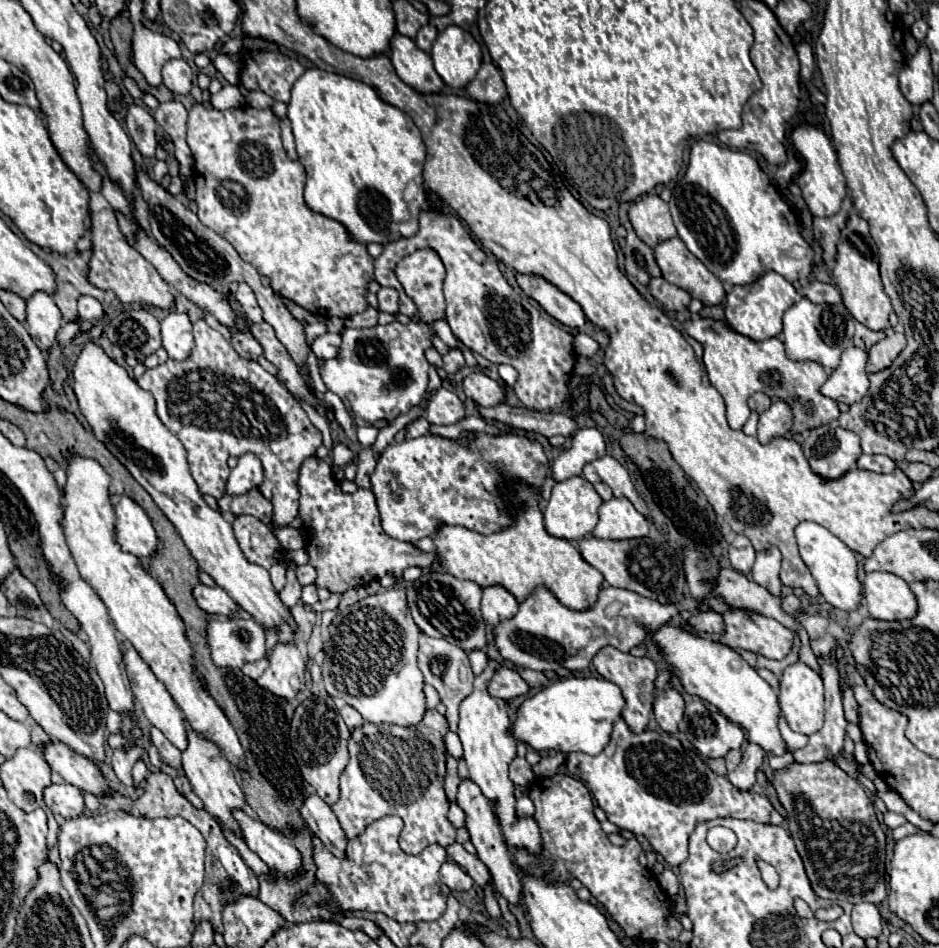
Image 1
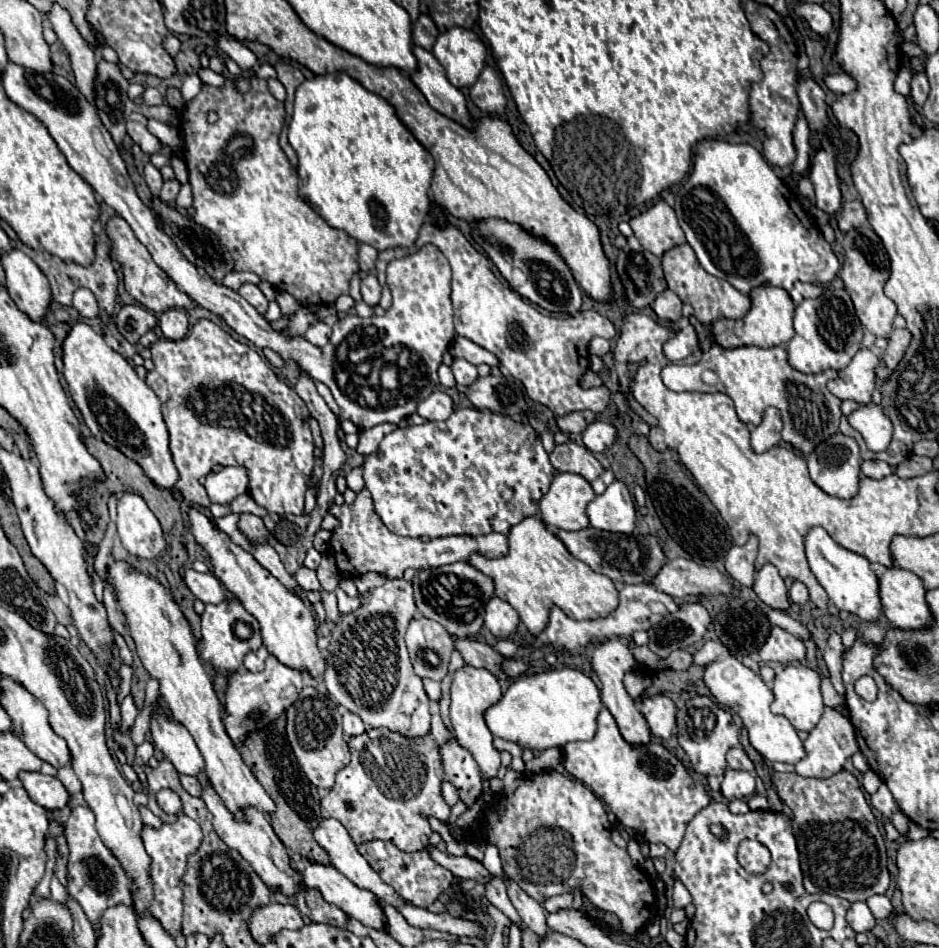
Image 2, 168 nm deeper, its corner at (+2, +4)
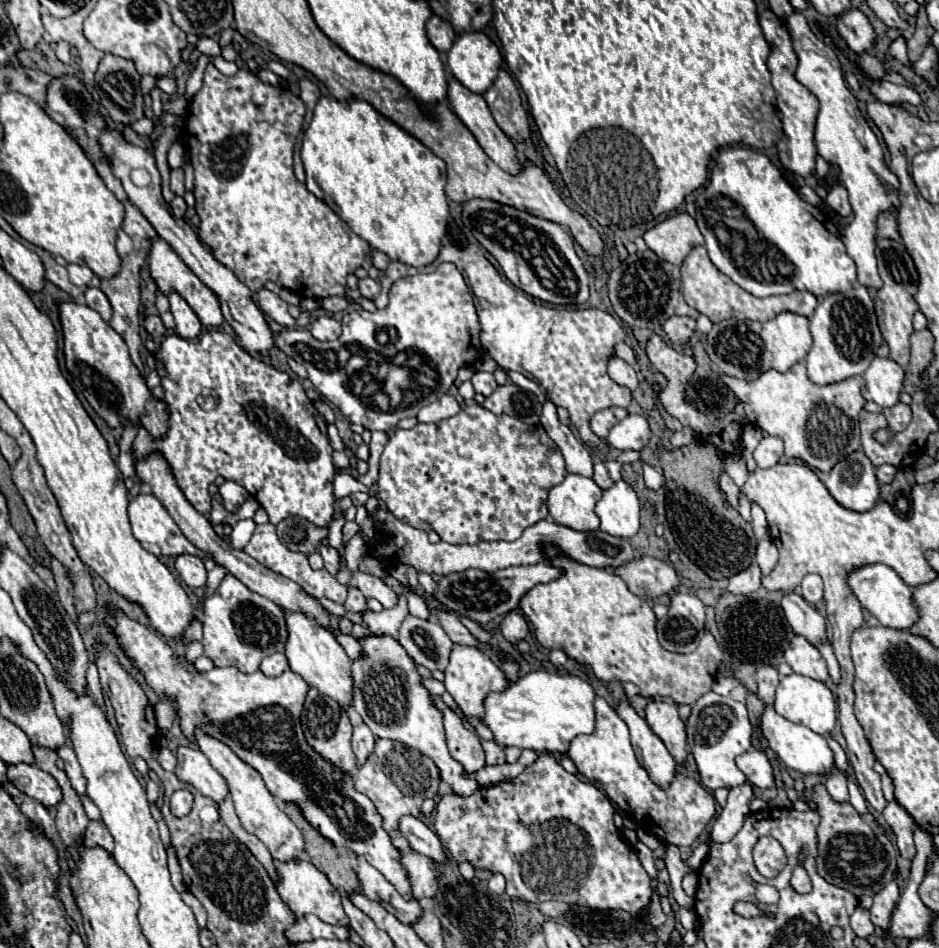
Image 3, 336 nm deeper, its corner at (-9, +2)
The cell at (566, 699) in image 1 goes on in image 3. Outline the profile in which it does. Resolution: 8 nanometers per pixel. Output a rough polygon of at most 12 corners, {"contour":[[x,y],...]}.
{"contour":[[531,672],[487,694],[501,746],[563,754],[595,730],[593,688]]}

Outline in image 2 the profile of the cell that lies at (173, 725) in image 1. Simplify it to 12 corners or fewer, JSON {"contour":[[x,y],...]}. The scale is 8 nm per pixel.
{"contour":[[152,704],[154,744],[180,774],[196,776],[204,760],[194,738]]}

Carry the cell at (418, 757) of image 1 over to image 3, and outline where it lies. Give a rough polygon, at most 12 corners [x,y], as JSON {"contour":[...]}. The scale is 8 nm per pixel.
{"contour":[[375,738],[353,774],[373,800],[395,846],[401,814],[419,816],[435,798],[439,770],[401,742]]}

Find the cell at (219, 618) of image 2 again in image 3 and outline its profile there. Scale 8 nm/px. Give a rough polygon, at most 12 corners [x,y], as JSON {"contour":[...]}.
{"contour":[[227,574],[203,600],[215,666],[255,672],[287,644],[285,612]]}

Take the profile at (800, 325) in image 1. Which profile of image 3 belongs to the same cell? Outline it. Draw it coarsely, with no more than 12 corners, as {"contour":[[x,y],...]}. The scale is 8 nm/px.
{"contour":[[869,290],[825,296],[807,374],[861,376],[883,344]]}

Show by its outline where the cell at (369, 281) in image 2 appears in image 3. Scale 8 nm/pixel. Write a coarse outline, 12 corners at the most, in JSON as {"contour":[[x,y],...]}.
{"contour":[[369,276],[359,280],[363,298],[373,298],[379,294],[381,286]]}

